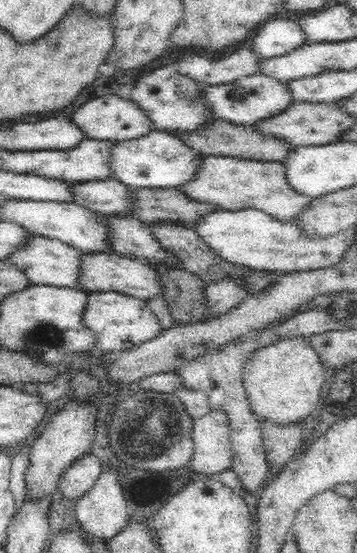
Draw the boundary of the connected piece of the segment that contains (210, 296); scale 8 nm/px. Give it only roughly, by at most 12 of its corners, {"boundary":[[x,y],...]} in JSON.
{"boundary":[[239,281],[208,284],[213,315],[225,314],[247,296]]}

